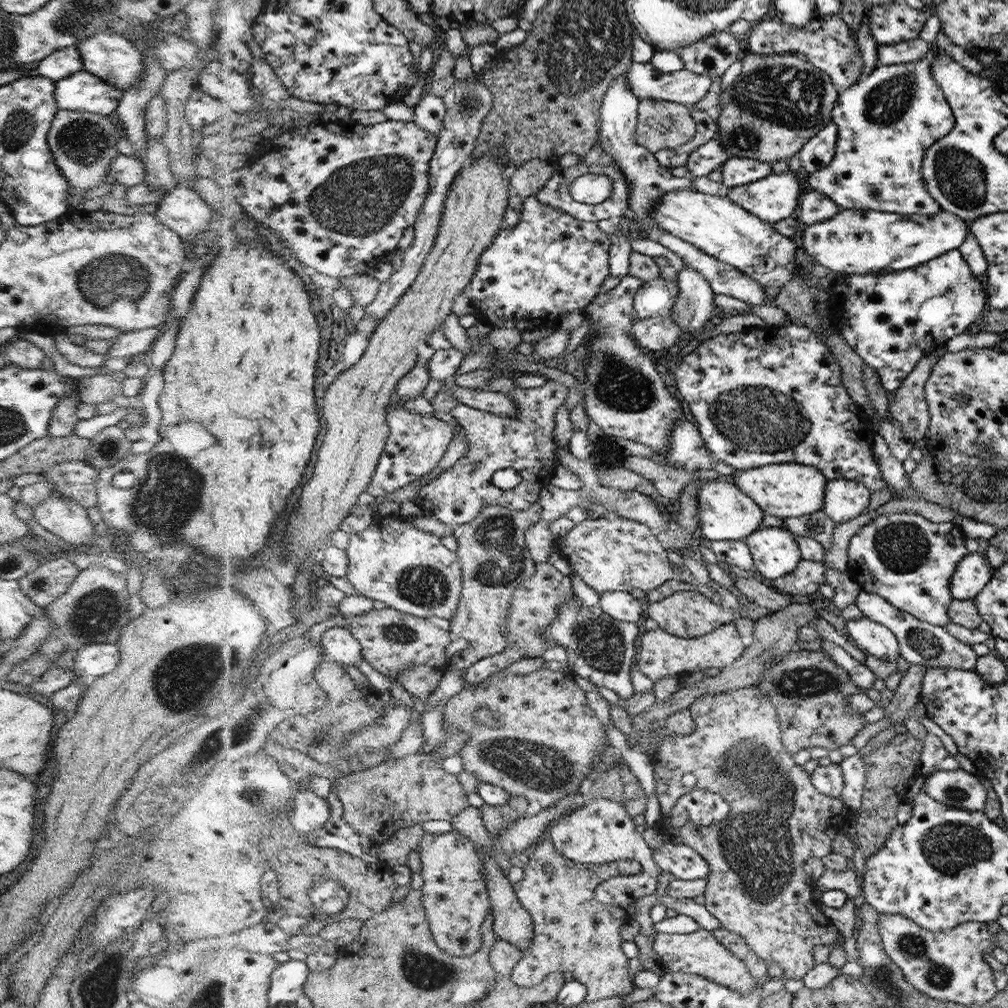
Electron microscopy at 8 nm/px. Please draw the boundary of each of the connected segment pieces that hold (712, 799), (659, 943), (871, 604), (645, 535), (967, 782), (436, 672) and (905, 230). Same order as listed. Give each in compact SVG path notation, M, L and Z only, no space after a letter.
M696 789L680 797L678 803L672 807L672 812L669 812L669 816L662 814L653 828L669 843L680 844L683 840L675 833L678 827L684 826L687 822L710 826L728 819L730 812L730 805L724 798L703 789Z
M700 928L696 932L689 932L689 934L658 932L654 936L653 948L660 956L661 964L668 973L683 972L684 974L703 976L740 994L749 992L755 986L755 980L743 960L720 944L709 930Z
M861 589L856 598L856 606L863 612L863 616L870 620L878 621L886 625L898 637L901 644L902 657L908 664L920 665L928 668L948 668L973 670L979 658L972 646L962 643L959 639L950 635L945 627L936 626L916 618L912 613L904 612L889 602L884 597L866 592Z
M587 518L584 522L576 523L565 536L554 538L554 544L554 551L572 565L581 579L598 594L629 592L633 588L647 593L674 578L674 567L667 557L667 551L656 539L656 532L635 520Z
M935 769L925 779L923 791L948 807L982 811L988 804L988 793L979 774L963 769Z
M412 666L397 678L410 695L417 697L427 706L430 704L432 694L440 688L444 676L445 670L436 667Z
M842 209L830 220L801 228L803 252L834 273L852 275L906 270L960 249L971 233L968 223L944 210L929 216Z

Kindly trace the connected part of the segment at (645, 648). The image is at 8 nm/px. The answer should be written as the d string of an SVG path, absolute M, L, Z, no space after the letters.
M734 623L722 625L698 638L680 638L659 627L642 633L639 640L638 669L654 683L668 676L683 676L710 668L722 670L742 657L742 653L746 651L745 646L746 642L741 642Z

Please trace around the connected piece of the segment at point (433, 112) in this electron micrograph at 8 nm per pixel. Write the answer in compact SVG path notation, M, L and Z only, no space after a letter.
M427 94L422 97L415 107L417 122L426 132L440 134L445 130L446 115L449 112L447 102L441 96Z

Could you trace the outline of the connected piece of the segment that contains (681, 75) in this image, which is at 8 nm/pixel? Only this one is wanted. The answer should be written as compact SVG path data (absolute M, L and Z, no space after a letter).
M635 61L625 74L625 79L639 101L653 98L691 106L708 94L713 80L705 74L696 74L685 68L670 73L658 72L651 62Z

